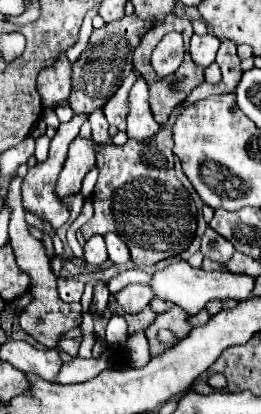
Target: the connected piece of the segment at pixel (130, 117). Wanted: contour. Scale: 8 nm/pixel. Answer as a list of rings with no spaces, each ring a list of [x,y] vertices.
[[[135,72],[137,80],[129,94],[129,114],[127,114],[127,134],[135,140],[149,140],[157,130],[159,124],[153,118],[149,108],[149,88],[145,78]]]

